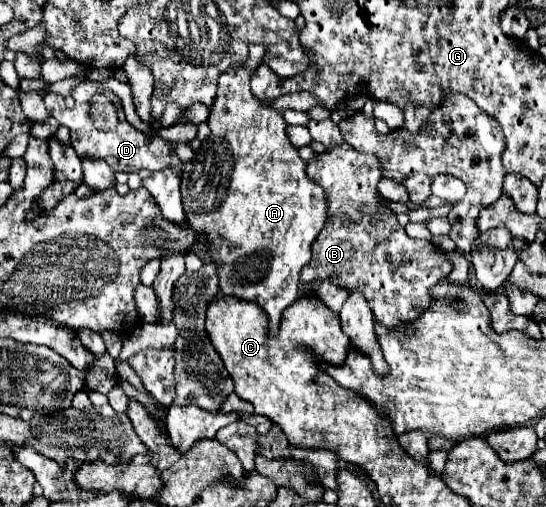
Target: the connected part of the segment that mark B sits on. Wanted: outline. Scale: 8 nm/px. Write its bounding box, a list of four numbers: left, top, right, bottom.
[301,143,451,327]

